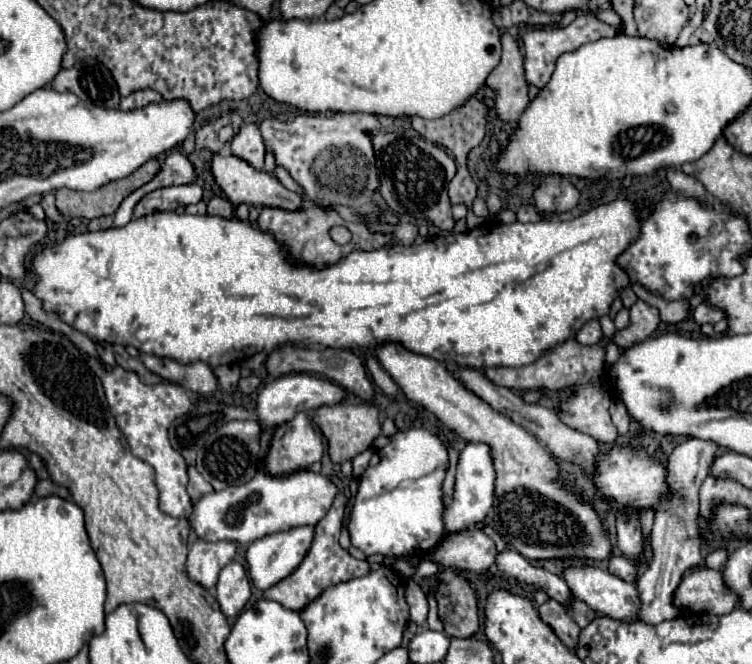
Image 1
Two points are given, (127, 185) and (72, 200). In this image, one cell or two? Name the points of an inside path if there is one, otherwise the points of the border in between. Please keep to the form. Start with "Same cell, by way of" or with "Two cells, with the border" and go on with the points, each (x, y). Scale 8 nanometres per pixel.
Same cell, by way of (100, 203)

